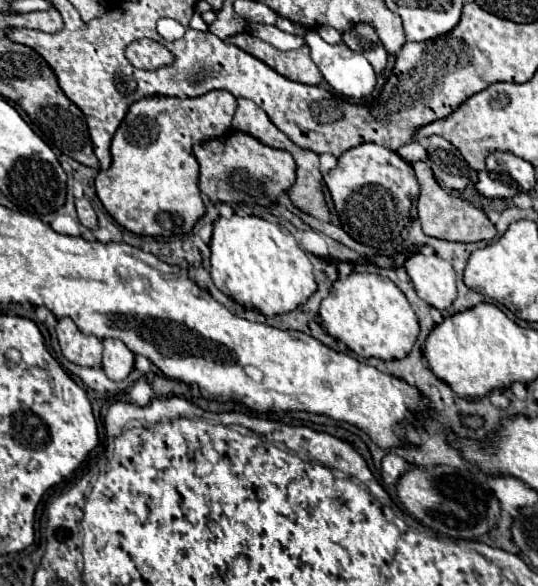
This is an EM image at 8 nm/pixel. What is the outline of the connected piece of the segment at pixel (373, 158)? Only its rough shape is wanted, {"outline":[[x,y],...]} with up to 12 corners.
{"outline":[[373,142],[325,174],[345,232],[403,244],[419,184]]}

